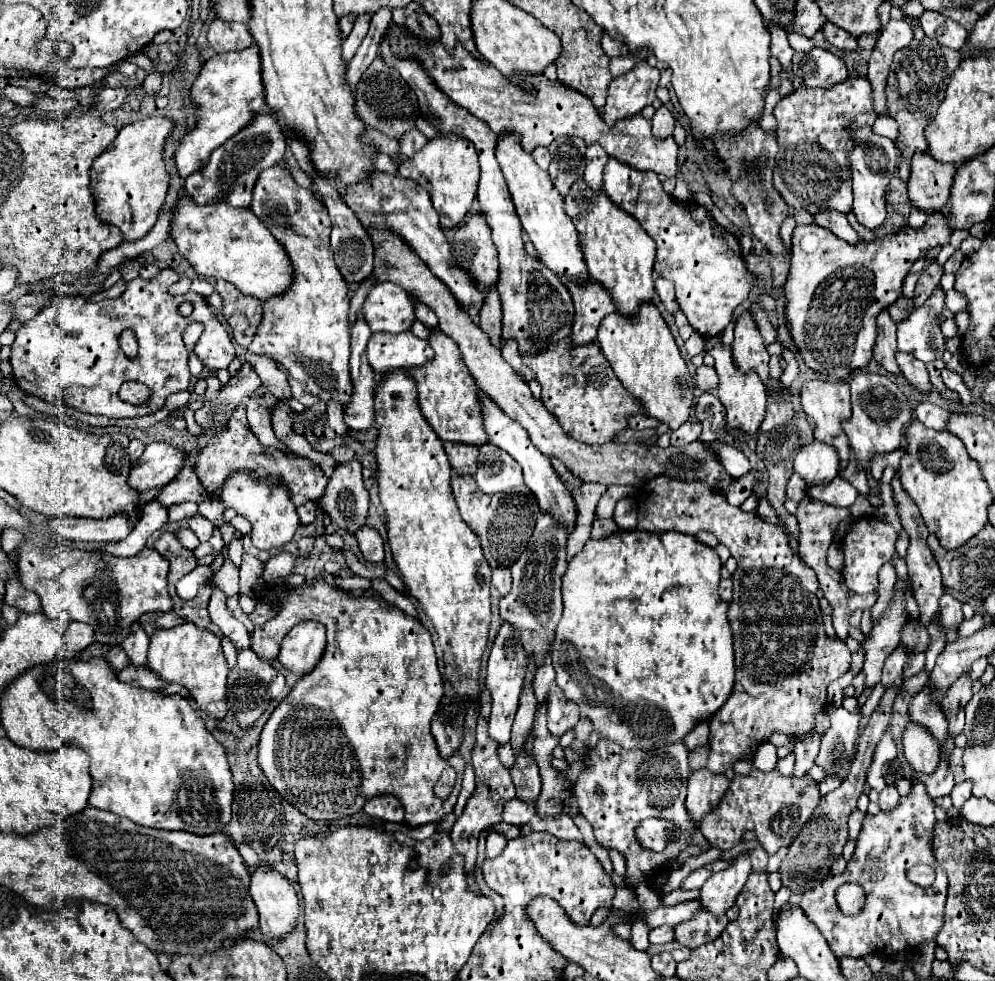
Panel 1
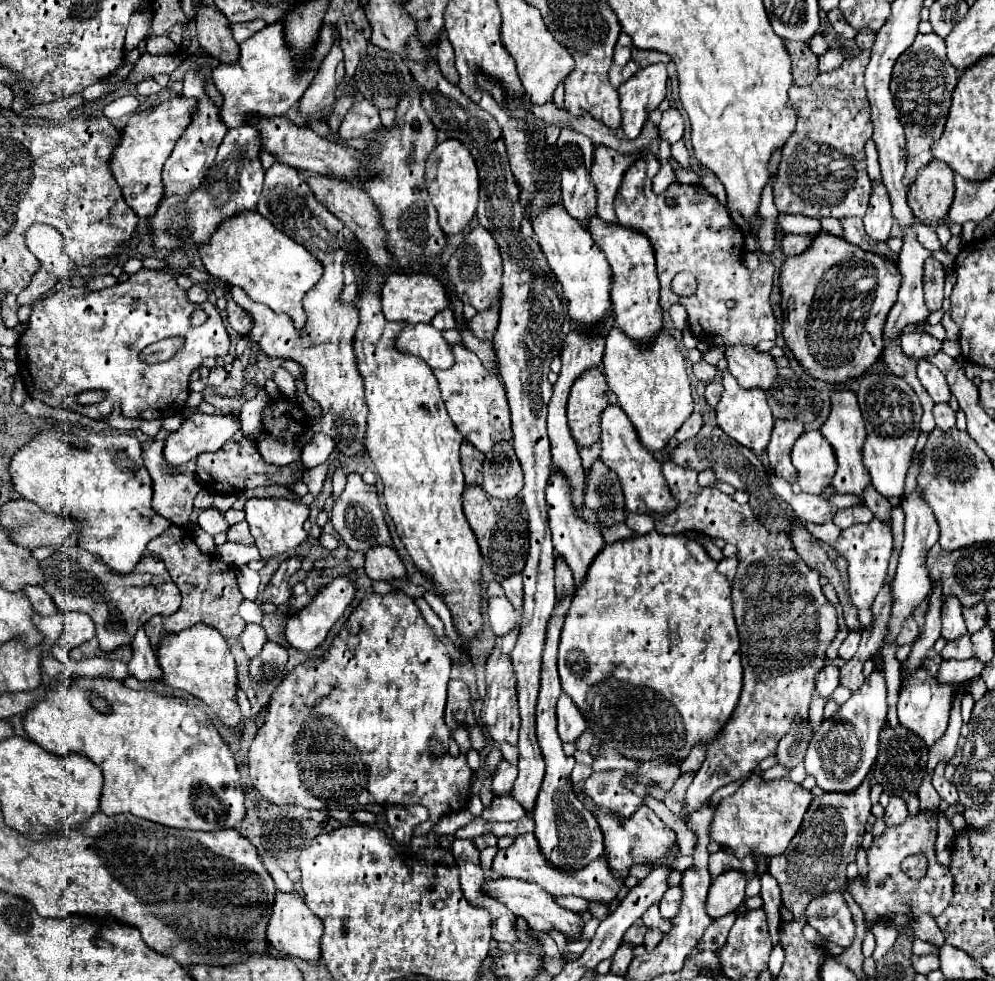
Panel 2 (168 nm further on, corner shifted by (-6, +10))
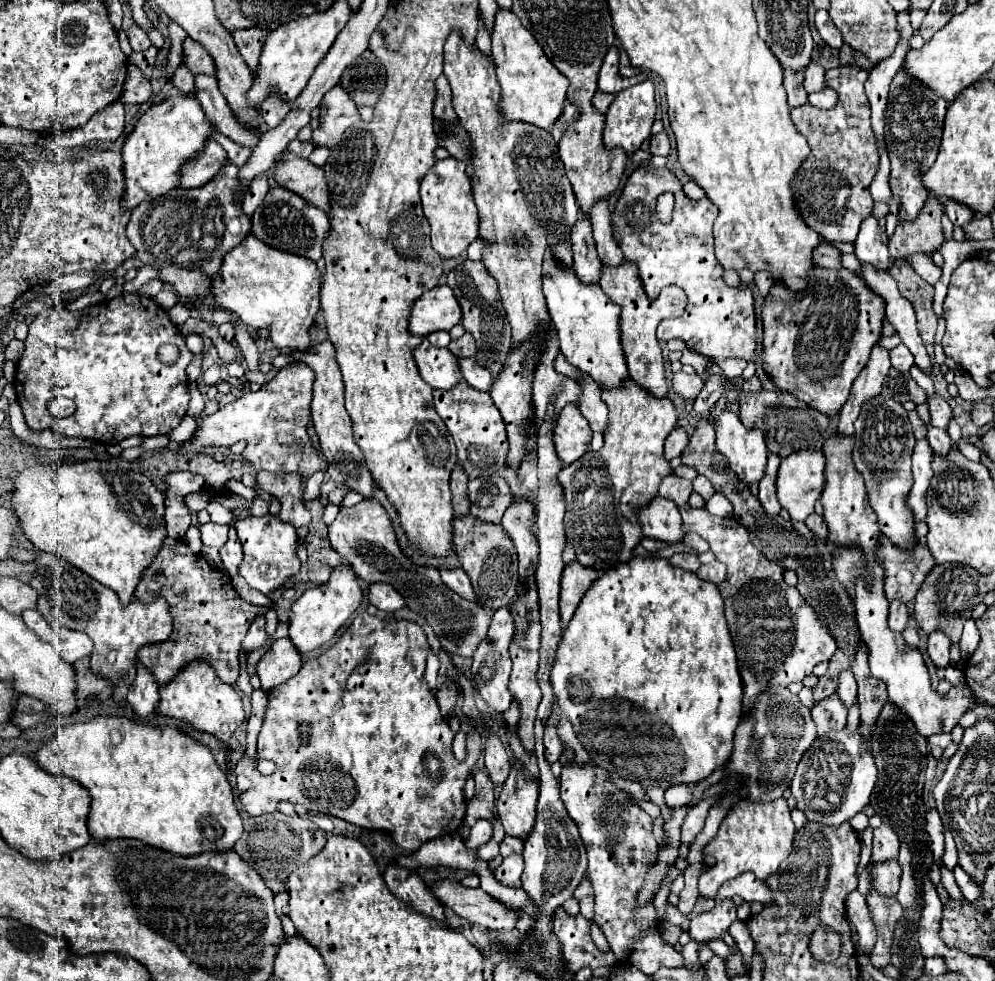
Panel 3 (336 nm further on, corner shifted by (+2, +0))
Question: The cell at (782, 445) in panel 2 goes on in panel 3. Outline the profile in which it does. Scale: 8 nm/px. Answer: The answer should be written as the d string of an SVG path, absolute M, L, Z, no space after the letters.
M771 453L769 461L767 461L767 471L763 475L763 479L759 481L759 501L765 507L765 511L769 515L777 515L781 511L781 503L777 499L777 491L775 491L775 481L777 481L777 469L781 463L781 455Z

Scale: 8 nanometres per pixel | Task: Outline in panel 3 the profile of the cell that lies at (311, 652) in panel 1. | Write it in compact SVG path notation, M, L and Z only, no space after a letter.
M337 567L329 579L329 583L307 589L293 605L289 611L289 639L297 647L299 653L311 653L313 649L325 645L331 641L337 633L339 627L347 623L347 619L355 613L355 609L361 603L361 587L357 583L355 573L351 567Z

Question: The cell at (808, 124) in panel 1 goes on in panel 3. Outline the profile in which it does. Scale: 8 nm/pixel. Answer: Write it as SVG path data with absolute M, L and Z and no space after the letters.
M841 65L841 67L829 69L825 75L825 85L837 93L837 105L831 109L819 109L819 107L813 107L811 103L805 103L805 105L791 109L793 123L809 139L809 147L811 147L811 155L801 163L795 177L791 179L795 209L799 211L799 215L803 217L805 225L811 231L823 235L829 241L853 243L861 221L867 215L871 215L871 209L873 209L869 185L879 169L879 151L877 151L875 135L871 129L869 101L867 101L865 89L863 89L867 77L869 77L869 71L865 71L857 65Z

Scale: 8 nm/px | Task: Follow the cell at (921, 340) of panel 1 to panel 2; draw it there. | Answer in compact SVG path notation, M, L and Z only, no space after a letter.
M913 333L913 335L901 335L901 349L907 357L921 359L925 355L933 355L941 349L941 341L937 341L931 335L925 333Z

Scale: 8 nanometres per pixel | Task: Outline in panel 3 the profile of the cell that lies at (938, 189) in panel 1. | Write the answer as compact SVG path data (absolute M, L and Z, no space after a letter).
M931 195L923 209L919 211L917 219L901 221L895 229L895 235L889 239L889 253L895 259L903 259L909 253L923 251L931 253L943 243L943 229L941 229L941 215L943 205L939 197Z

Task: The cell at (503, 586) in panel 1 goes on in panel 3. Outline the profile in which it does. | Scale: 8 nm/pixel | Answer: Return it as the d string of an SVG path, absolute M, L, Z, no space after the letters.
M511 605L499 607L491 617L487 637L479 643L479 647L477 647L475 655L473 655L473 667L471 667L473 685L481 693L481 697L489 703L489 707L495 709L497 713L503 713L509 707L511 699L513 699L509 689L507 689L509 675L511 675L509 645L511 645L513 637L515 637L515 619L513 619L513 613L511 613Z

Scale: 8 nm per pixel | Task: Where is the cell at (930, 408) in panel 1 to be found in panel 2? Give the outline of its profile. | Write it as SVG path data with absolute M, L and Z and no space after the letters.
M947 403L935 405L933 413L935 413L935 423L937 423L937 427L939 427L939 429L951 431L951 429L955 427L955 411L953 411Z

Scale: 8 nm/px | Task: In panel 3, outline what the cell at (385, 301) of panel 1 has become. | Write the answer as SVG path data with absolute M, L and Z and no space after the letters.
M447 285L425 291L413 305L409 315L409 333L425 337L431 331L451 331L461 323L459 303Z

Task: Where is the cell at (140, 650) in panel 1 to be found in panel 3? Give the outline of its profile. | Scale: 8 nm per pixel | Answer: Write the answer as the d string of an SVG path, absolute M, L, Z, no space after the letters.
M137 661L137 677L127 693L127 701L133 707L133 711L141 717L151 717L159 703L159 685L151 675L151 671L147 671L147 667L143 667L143 663L139 661Z

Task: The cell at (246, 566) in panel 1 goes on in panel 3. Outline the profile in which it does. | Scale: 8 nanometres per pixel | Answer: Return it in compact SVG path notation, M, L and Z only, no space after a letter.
M235 527L229 529L229 541L219 549L219 553L221 553L221 559L223 559L223 569L231 577L237 577L237 567L239 567L239 563L243 559L243 549L241 549Z

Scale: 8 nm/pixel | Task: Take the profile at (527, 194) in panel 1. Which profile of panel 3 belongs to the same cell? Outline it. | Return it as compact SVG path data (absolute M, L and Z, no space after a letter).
M549 249L543 261L543 295L555 325L561 353L583 373L589 373L601 387L621 385L627 377L627 365L619 343L619 307L607 299L597 283L583 283L573 267L563 265Z

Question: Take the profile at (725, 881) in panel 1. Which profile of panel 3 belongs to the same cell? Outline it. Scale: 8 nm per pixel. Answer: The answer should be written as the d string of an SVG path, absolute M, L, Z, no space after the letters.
M723 899L711 911L705 911L691 919L689 935L701 943L711 937L721 937L735 919L737 919L735 903L731 899Z

